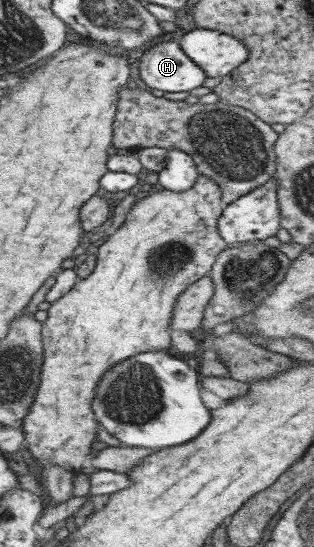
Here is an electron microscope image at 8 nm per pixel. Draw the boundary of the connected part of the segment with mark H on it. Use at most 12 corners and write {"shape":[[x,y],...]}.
{"shape":[[171,38],[145,48],[148,87],[197,89],[208,77]]}

